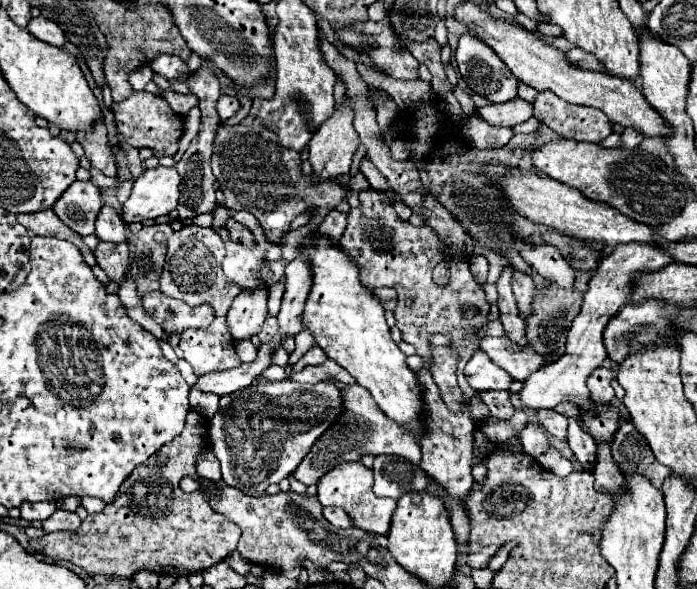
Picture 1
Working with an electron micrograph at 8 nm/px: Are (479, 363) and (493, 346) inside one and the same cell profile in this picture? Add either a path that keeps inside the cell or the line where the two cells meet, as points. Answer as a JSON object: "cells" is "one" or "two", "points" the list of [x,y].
{"cells":"two","points":[[480,348],[495,362],[495,365],[504,369],[514,380]]}

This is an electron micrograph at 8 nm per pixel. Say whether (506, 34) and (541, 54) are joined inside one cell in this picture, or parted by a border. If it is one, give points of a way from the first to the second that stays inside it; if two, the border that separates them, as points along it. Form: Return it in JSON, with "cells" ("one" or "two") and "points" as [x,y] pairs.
{"cells":"one","points":[[523,41]]}

